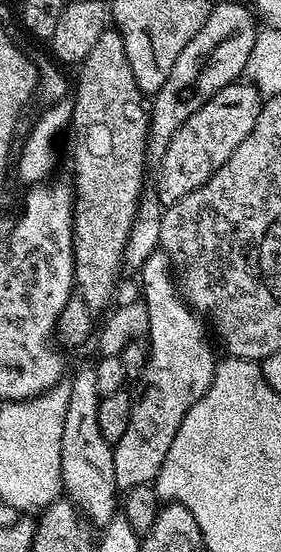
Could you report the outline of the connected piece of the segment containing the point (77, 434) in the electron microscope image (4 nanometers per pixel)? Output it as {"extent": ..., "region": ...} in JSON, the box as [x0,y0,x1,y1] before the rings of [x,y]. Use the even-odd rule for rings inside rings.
{"extent":[61,368,117,528],"region":[[[95,368],[79,370],[75,379],[71,378],[69,383],[71,391],[61,435],[63,490],[92,527],[102,528],[109,524],[111,518],[116,517],[117,487],[113,476],[115,451],[112,443],[107,442],[105,436],[101,436],[101,428],[97,425],[97,410],[101,397],[97,388],[97,372]]]}

